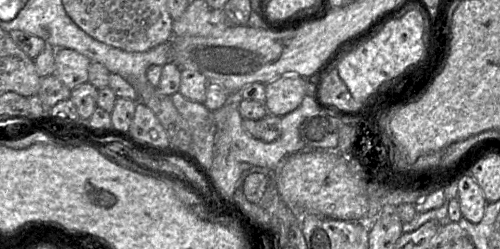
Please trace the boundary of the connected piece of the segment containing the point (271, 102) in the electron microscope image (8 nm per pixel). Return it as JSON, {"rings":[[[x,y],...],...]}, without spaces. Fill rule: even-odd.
{"rings":[[[295,75],[281,76],[266,84],[267,113],[283,117],[297,109],[306,96],[306,79]]]}

